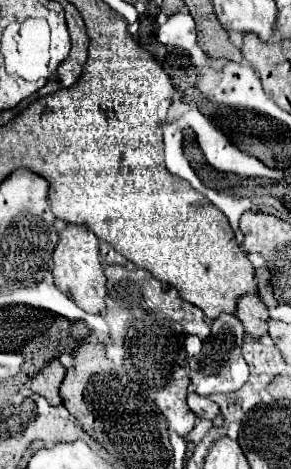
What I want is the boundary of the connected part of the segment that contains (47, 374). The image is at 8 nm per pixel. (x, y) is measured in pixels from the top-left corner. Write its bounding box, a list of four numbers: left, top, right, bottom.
[31,359,65,407]

